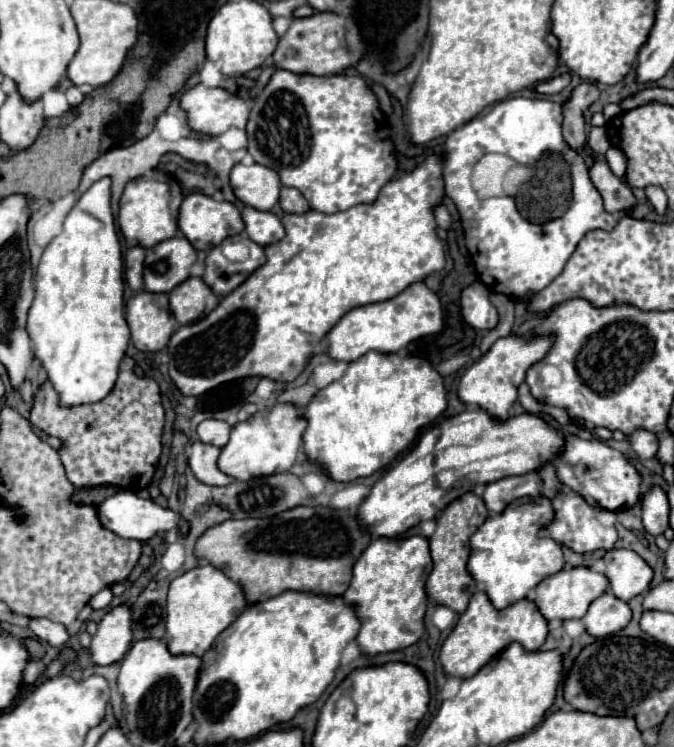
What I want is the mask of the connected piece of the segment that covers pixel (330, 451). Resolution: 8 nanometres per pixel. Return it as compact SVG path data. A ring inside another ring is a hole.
M368 352L352 362L340 380L334 380L326 388L318 390L312 402L304 408L304 416L308 420L308 428L304 432L304 452L308 458L318 460L330 478L338 482L364 478L382 470L384 466L390 466L402 452L406 452L418 432L434 422L446 410L446 406L448 400L444 380L428 360L418 356L402 356L396 352Z

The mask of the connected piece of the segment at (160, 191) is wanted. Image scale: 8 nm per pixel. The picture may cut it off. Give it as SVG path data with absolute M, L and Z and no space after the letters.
M146 174L128 182L120 198L120 212L118 212L118 224L126 242L130 246L152 248L168 238L178 236L176 222L178 222L178 210L182 200L184 200L184 194L182 194L180 182L174 178L158 180L156 174Z

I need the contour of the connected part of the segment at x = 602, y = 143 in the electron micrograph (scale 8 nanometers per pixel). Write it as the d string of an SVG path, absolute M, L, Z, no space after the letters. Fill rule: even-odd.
M602 126L602 128L592 128L592 130L590 130L590 134L588 134L588 146L590 146L596 154L600 154L600 156L606 154L606 150L610 148L610 142L608 142L608 138L606 138L606 126Z

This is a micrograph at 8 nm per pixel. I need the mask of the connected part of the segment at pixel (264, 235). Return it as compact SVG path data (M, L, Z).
M246 206L242 210L242 218L246 224L248 238L260 246L268 246L284 238L282 220L274 212L262 212L252 206Z

